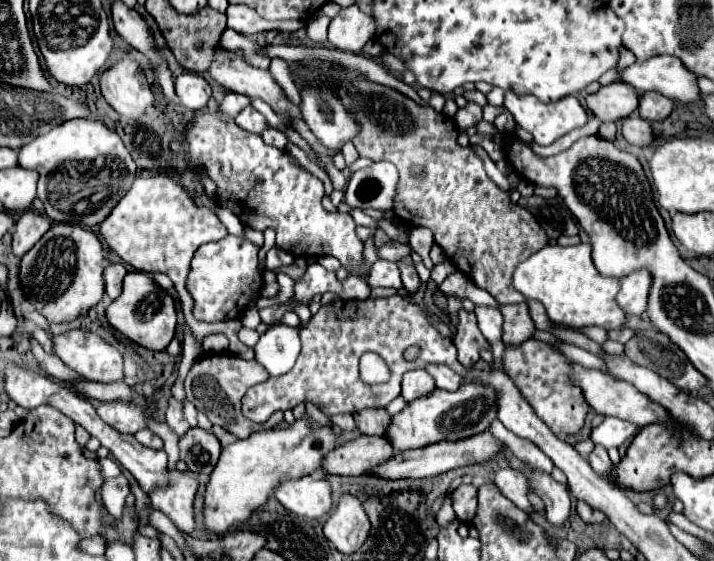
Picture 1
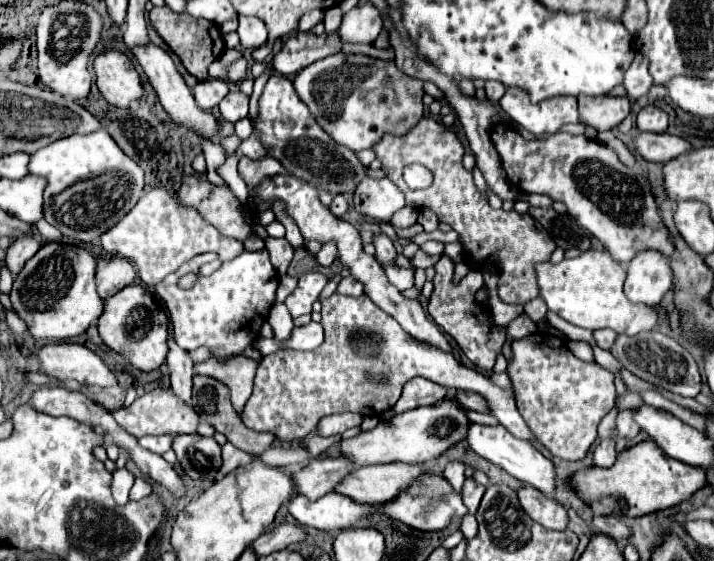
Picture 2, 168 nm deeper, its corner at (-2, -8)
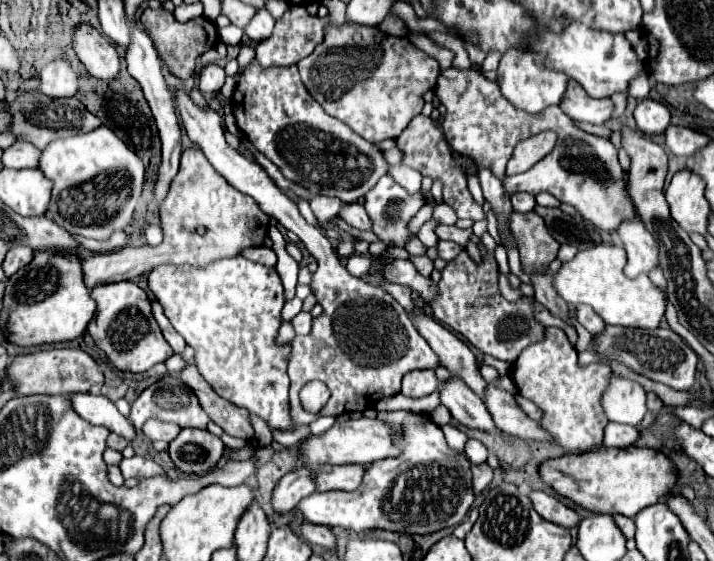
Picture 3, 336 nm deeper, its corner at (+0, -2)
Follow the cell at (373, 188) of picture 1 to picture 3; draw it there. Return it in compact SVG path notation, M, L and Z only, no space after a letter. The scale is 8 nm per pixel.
M383 176L379 182L365 194L365 210L375 226L375 234L391 246L405 246L411 236L407 230L409 220L425 204L421 194L407 194L393 178Z

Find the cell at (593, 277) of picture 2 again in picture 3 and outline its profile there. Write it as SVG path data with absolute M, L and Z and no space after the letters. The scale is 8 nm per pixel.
M597 244L589 250L577 252L577 256L563 264L557 274L553 274L555 292L573 306L587 304L599 314L605 324L631 326L631 328L657 328L665 314L665 294L651 284L647 276L629 280L623 274L625 250L613 244Z

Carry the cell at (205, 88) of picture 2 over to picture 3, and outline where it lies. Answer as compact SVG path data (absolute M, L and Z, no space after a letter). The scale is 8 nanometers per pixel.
M211 64L211 66L205 66L201 70L201 74L199 74L199 88L201 88L203 94L211 96L211 94L219 92L223 84L225 84L225 70L221 66Z

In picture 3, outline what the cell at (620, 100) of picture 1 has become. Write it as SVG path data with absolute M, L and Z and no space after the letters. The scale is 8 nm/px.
M569 80L567 94L563 96L561 110L577 122L605 124L611 118L615 104L613 104L611 98L591 98L591 96L587 96L587 92L575 80Z

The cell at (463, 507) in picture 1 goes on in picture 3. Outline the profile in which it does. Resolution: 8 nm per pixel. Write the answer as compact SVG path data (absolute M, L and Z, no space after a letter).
M479 464L479 466L471 466L471 474L473 474L473 492L475 496L479 496L489 486L493 478L493 470L487 464Z

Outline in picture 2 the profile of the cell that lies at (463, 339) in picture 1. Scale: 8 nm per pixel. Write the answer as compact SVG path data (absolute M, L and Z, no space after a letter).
M443 256L437 264L435 264L435 290L429 298L429 314L433 318L433 322L449 336L453 336L453 340L459 344L459 348L465 352L465 356L479 368L483 370L491 370L495 366L497 354L501 352L503 344L507 342L507 332L505 328L499 328L493 322L491 310L487 304L477 304L475 300L475 292L477 292L477 272L471 270L465 278L461 278L457 284L453 282L453 260L449 256Z

